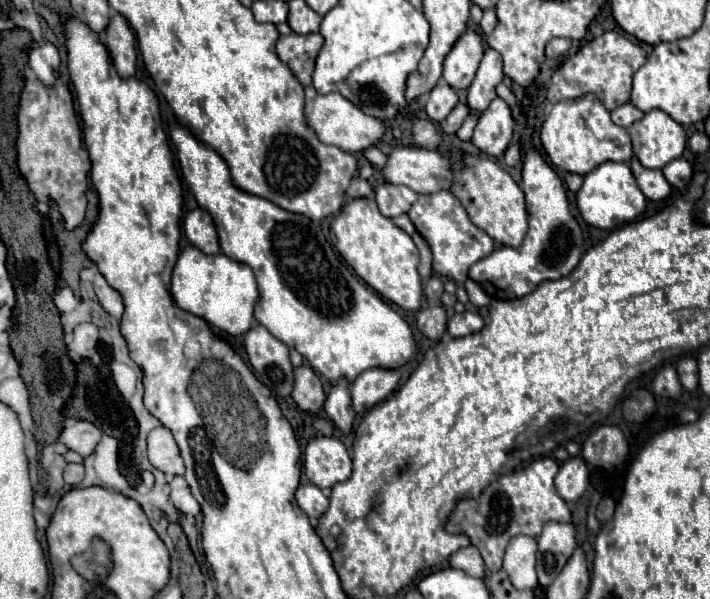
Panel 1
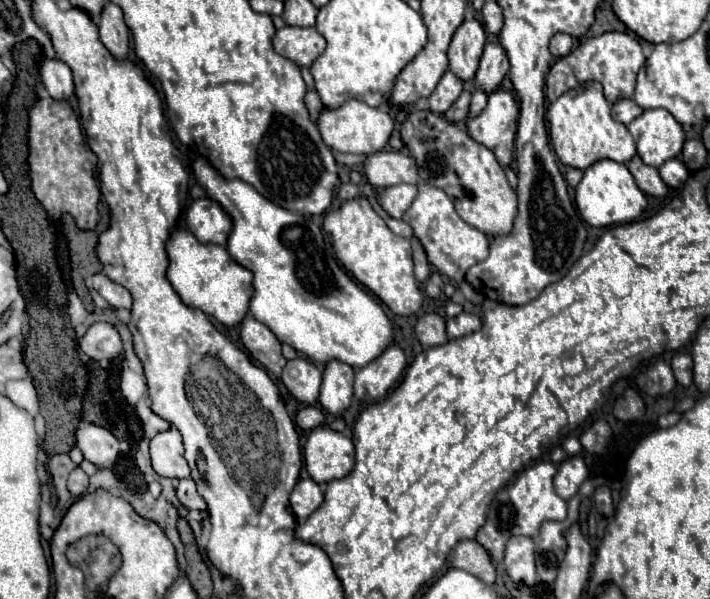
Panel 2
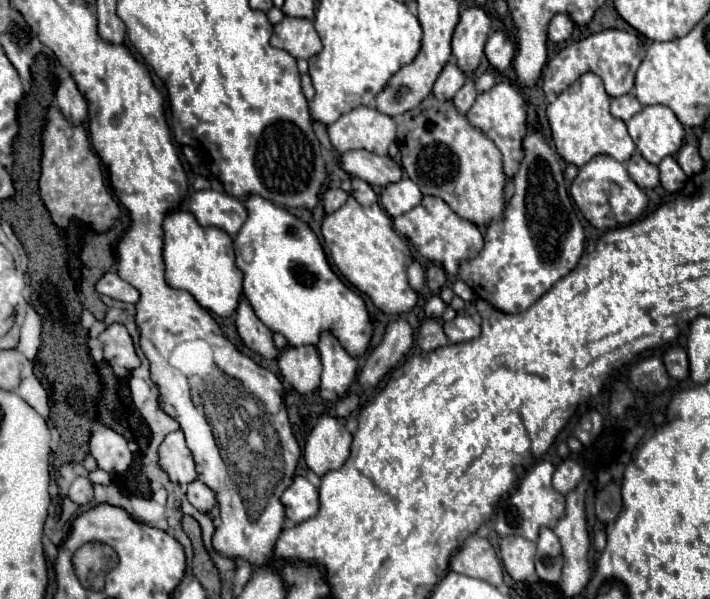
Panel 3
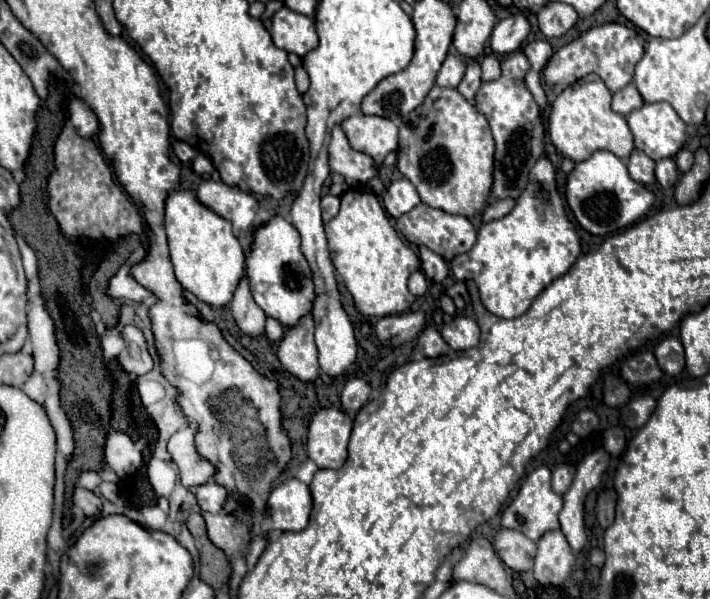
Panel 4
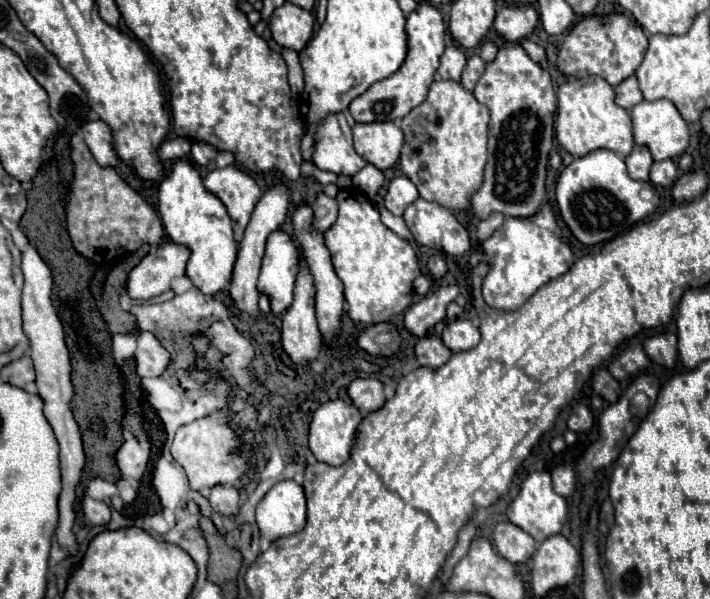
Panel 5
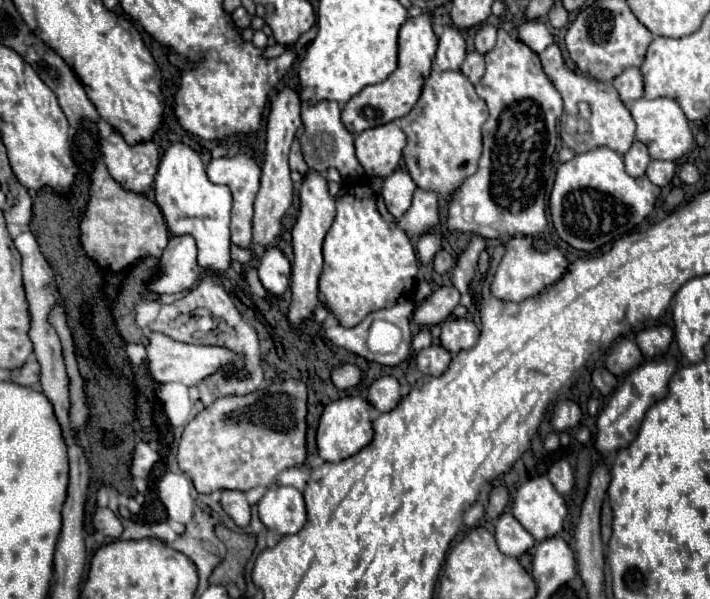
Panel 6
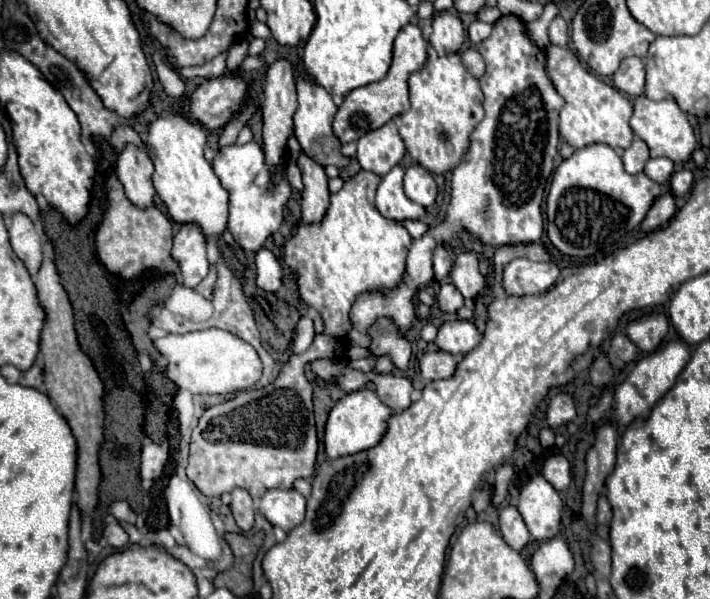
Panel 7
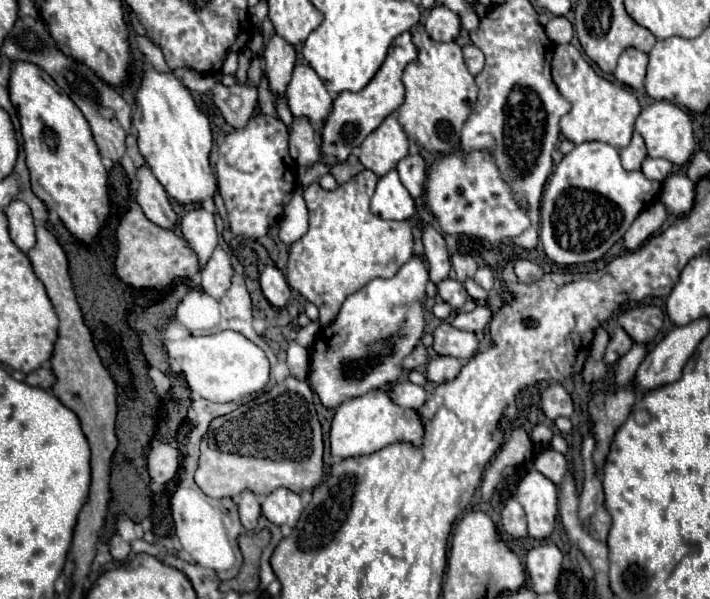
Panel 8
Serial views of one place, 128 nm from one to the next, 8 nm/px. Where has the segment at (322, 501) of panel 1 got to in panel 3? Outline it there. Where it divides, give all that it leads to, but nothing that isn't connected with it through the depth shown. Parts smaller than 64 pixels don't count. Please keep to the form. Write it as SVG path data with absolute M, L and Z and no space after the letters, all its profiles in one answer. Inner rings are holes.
M294 476L280 500L284 504L286 518L294 524L306 522L318 512L318 490L304 476Z

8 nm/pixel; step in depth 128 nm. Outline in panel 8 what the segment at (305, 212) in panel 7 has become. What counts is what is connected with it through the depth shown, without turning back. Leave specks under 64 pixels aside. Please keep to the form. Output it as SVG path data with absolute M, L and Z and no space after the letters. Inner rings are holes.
M294 118L288 130L290 136L290 156L298 164L314 164L320 162L320 148L316 144L316 130L308 118Z

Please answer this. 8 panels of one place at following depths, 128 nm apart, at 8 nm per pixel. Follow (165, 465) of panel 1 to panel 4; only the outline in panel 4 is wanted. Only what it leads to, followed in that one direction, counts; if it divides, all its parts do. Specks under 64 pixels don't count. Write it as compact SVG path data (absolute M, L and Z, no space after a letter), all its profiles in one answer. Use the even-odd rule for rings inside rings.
M188 426L178 430L170 442L168 442L168 452L172 454L174 462L180 468L180 476L182 476L182 484L186 488L192 486L200 486L212 480L212 476L216 474L216 466L210 464L208 460L204 460L196 446L194 446L194 436L198 432L198 426Z

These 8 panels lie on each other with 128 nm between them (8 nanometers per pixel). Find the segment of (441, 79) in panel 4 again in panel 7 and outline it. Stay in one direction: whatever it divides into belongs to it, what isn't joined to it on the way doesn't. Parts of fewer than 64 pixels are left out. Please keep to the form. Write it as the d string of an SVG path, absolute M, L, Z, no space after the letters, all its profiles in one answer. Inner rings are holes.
M438 12L432 20L432 34L428 42L440 56L448 52L460 52L464 44L464 26L460 18L452 12Z

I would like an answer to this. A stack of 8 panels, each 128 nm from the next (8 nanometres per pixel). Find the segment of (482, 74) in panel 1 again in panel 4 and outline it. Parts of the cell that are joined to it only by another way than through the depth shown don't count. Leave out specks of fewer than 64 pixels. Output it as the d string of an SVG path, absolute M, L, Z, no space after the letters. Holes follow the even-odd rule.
M518 12L500 20L490 36L490 46L494 54L510 54L520 48L524 38L530 34L530 20L526 14Z

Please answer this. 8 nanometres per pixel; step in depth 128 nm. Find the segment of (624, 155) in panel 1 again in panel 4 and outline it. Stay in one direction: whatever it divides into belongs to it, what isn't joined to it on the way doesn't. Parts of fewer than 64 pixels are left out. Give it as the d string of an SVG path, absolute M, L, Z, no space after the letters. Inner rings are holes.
M588 74L576 84L564 88L556 98L556 102L552 104L548 118L548 134L556 150L572 158L574 162L586 160L596 150L608 150L620 158L628 158L630 152L634 150L632 132L626 124L626 118L610 108L610 102L612 92L596 74Z

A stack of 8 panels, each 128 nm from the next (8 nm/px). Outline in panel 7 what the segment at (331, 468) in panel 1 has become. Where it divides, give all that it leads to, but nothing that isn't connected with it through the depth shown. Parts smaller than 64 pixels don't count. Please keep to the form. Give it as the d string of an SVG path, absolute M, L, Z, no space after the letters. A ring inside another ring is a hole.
M360 388L352 394L346 394L344 398L340 398L334 404L334 408L330 410L328 422L326 422L324 448L326 448L328 458L334 460L334 458L342 458L342 456L350 456L350 454L374 448L382 440L382 436L386 434L388 420L394 414L396 412L392 408L388 408L386 404L382 404L382 400L376 396L374 390Z

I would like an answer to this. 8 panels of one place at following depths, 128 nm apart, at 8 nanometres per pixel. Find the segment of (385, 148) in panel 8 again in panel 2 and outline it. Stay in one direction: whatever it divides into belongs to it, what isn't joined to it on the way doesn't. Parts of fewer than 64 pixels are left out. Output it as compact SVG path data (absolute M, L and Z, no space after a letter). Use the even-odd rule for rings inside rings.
M348 100L344 108L338 110L324 110L318 120L318 130L322 134L322 140L338 152L350 152L350 154L372 154L380 152L394 130L394 120L388 114L386 108L372 108L360 100Z

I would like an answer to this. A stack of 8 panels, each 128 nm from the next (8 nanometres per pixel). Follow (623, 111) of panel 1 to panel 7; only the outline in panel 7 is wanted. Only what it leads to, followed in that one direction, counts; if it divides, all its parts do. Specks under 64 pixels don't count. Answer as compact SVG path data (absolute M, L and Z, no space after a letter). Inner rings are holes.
M624 58L614 74L614 86L628 96L640 96L644 92L644 62L642 58Z

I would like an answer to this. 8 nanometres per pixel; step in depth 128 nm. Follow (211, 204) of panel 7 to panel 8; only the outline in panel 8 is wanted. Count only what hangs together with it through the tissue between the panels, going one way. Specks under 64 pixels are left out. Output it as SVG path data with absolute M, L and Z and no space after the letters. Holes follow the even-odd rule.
M144 68L134 100L132 126L136 130L140 154L146 158L146 164L158 182L166 188L168 196L180 204L212 198L216 192L216 176L208 164L212 150L210 120L198 110L190 90L172 72Z

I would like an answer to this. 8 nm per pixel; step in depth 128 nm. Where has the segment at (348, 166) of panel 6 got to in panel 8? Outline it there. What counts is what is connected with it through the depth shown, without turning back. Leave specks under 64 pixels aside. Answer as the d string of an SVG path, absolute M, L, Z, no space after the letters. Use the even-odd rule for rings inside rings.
M308 64L294 66L286 86L286 100L294 116L308 116L316 128L322 128L332 110L332 96Z

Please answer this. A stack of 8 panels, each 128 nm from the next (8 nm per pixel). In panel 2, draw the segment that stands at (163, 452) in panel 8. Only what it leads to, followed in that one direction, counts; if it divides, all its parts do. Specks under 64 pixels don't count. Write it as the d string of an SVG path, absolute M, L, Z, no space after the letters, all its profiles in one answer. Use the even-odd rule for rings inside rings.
M80 422L76 430L76 446L82 450L84 458L96 464L98 468L112 468L114 462L118 460L120 452L120 442L118 438L92 422Z

